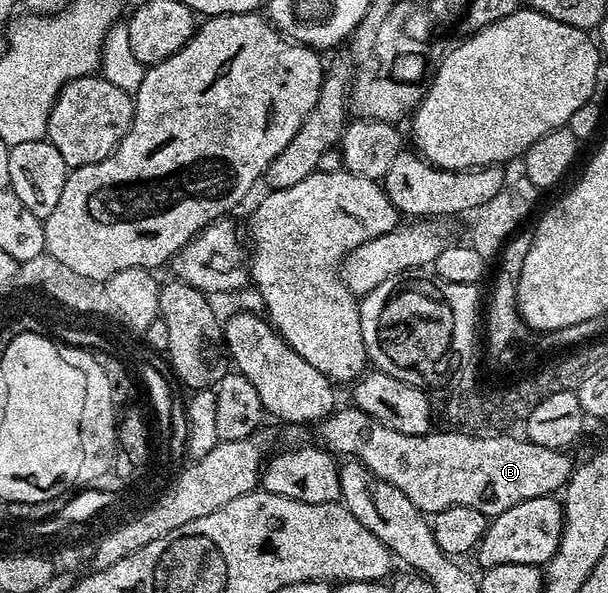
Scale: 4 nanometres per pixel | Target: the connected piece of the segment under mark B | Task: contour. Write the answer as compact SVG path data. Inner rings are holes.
M355 408L337 409L319 423L318 429L320 429L321 438L319 441L333 455L348 454L344 456L362 463L374 477L401 490L428 516L451 506L473 506L478 508L478 512L495 516L506 512L506 508L514 508L514 504L522 504L522 500L546 498L563 491L574 471L571 453L563 449L540 447L528 441L524 436L511 438L508 432L488 432L483 436L477 436L475 433L455 432L406 436L406 432L398 432L392 426L387 426L366 412Z

